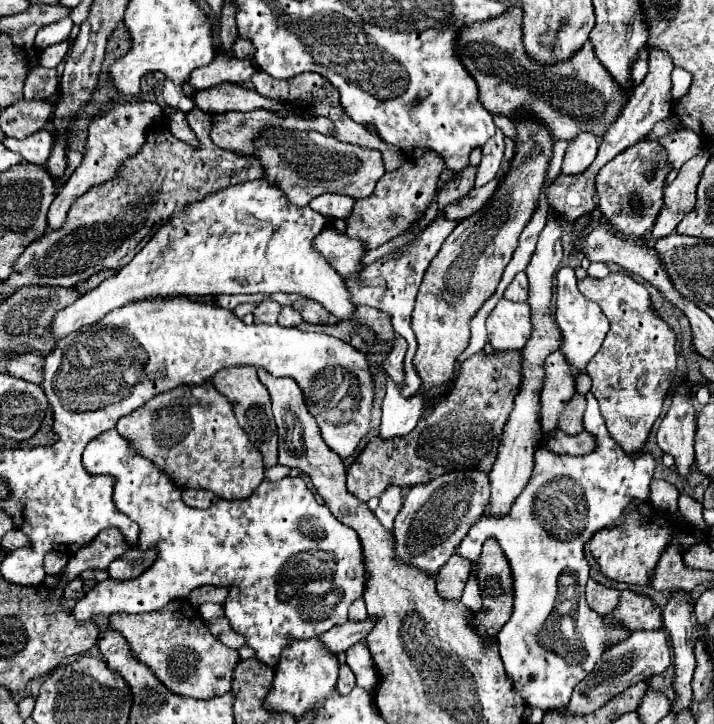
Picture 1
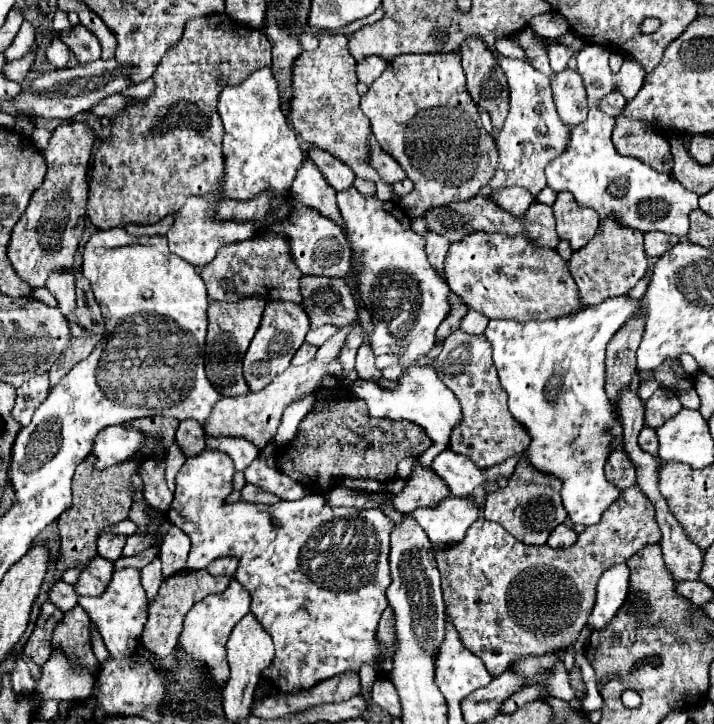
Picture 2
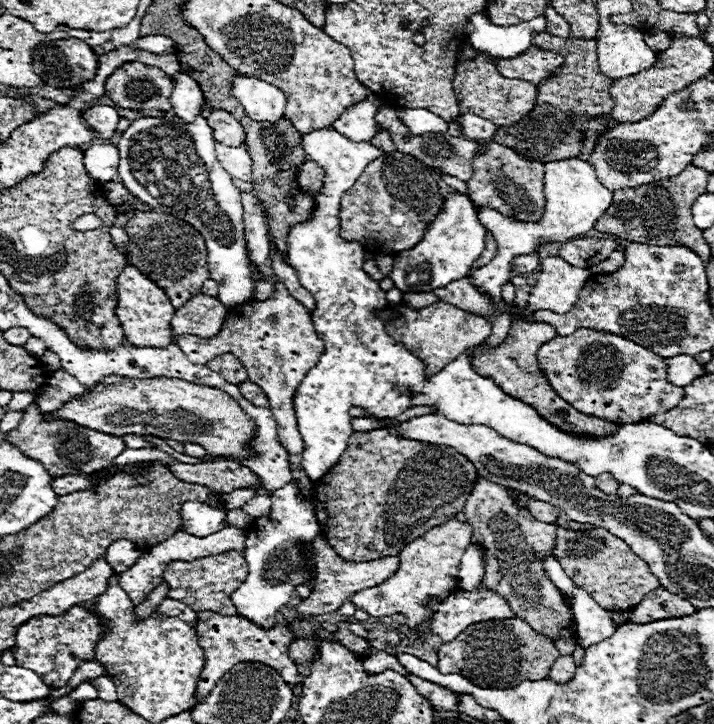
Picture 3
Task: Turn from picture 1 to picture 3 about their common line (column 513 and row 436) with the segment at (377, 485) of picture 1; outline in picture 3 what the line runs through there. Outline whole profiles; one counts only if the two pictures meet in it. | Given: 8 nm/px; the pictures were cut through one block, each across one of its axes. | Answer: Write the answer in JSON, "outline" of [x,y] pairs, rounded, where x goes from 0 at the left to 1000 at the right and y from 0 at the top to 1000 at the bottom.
{"outline":[[[555,591],[493,599],[476,635],[448,663],[443,663],[443,713],[454,743],[482,773],[518,776],[555,768],[560,760],[566,760],[566,754],[571,754],[571,749],[580,749],[588,743],[588,738],[605,732],[605,727],[619,727],[627,715],[636,715],[641,707],[647,707],[667,660],[669,652],[664,641],[630,616],[583,610],[560,602]]]}

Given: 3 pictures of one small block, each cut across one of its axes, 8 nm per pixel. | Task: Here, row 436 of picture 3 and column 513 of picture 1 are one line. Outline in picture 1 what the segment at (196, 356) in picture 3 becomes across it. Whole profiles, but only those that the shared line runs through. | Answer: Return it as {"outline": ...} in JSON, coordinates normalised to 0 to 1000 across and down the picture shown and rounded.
{"outline":[[[728,376],[717,392],[709,398],[706,403],[706,412],[717,414],[717,417],[737,417],[739,414],[739,384],[737,384],[737,376]]]}

